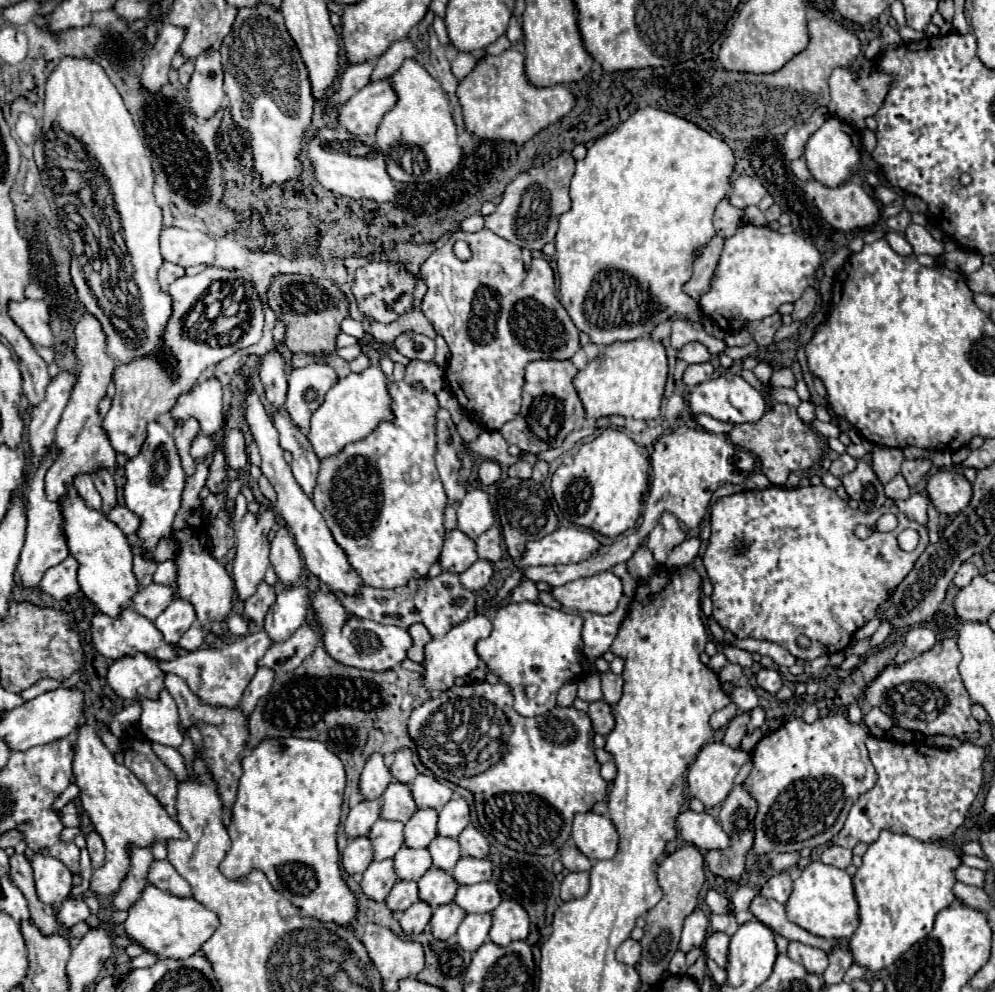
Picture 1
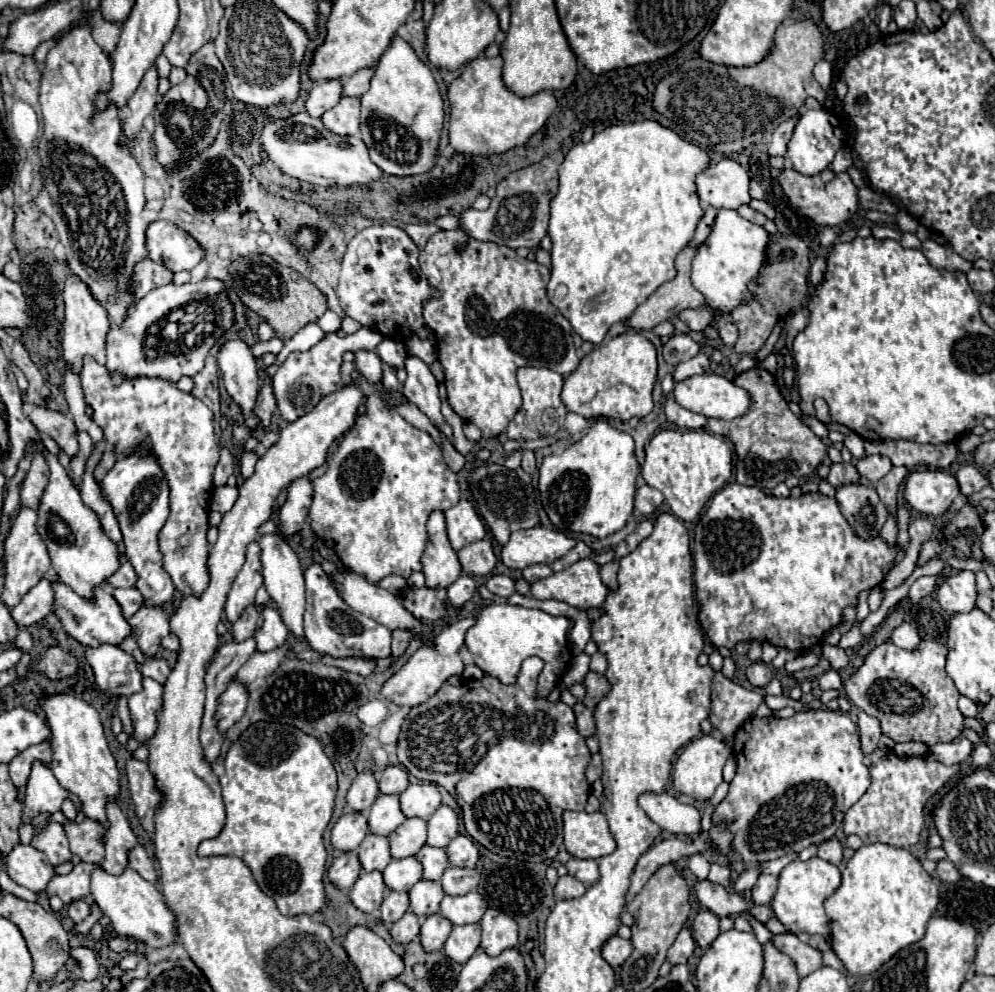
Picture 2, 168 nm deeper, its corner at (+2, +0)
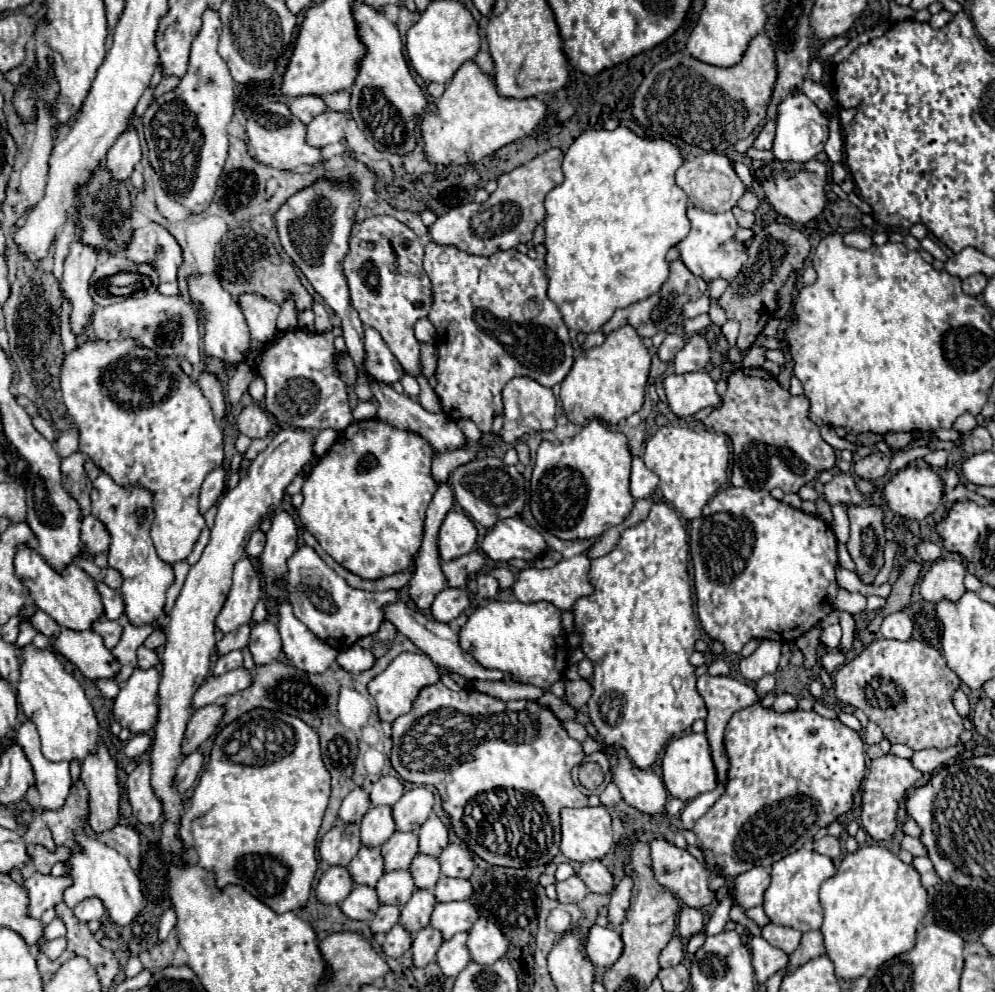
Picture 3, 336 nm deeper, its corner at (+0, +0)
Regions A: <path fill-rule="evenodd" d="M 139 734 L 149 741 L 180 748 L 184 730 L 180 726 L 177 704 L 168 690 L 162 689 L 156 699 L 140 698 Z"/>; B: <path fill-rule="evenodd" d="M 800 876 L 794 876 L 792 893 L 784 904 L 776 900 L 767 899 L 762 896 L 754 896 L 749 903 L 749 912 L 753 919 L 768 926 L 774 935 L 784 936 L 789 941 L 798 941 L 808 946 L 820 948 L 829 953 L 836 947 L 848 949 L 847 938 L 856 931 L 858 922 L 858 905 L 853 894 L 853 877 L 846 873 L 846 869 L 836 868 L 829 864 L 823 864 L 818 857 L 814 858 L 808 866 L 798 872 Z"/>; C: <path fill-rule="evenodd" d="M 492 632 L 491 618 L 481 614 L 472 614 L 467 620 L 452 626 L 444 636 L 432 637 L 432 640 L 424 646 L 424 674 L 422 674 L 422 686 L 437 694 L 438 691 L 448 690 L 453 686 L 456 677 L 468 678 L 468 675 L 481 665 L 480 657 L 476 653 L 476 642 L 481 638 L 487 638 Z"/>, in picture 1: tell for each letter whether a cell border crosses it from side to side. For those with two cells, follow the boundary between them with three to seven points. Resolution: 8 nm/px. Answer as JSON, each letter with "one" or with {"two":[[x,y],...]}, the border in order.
{"A":"one","B":{"two":[[783,904],[785,915],[812,934],[828,939],[835,938],[846,941]]},"C":"one"}

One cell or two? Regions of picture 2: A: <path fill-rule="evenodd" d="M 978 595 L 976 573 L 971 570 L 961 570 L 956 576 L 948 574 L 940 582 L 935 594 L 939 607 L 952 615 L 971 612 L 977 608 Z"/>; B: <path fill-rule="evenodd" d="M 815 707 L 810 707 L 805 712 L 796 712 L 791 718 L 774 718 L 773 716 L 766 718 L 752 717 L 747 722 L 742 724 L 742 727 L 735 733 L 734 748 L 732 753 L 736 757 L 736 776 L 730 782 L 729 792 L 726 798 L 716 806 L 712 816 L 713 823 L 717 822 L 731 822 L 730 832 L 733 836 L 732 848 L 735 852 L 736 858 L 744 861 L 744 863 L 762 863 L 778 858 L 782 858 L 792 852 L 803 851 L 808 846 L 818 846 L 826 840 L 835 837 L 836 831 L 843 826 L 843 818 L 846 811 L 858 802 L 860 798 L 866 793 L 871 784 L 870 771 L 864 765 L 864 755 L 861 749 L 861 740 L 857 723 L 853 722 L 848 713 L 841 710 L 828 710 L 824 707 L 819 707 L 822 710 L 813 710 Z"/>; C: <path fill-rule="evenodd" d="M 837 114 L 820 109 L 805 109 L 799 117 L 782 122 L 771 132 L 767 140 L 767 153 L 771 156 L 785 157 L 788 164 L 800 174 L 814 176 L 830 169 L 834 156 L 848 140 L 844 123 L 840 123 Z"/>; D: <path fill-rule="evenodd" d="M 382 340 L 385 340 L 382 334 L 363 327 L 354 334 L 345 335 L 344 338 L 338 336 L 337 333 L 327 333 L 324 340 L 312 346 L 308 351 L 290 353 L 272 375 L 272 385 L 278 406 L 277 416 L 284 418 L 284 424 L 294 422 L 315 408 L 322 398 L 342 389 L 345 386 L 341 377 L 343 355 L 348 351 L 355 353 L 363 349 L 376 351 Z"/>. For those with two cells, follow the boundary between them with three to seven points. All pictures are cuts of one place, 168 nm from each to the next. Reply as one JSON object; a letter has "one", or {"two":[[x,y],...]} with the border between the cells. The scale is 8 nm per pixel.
{"A":"one","B":"one","C":{"two":[[799,117],[794,126],[793,133],[787,142],[785,157]]},"D":"one"}

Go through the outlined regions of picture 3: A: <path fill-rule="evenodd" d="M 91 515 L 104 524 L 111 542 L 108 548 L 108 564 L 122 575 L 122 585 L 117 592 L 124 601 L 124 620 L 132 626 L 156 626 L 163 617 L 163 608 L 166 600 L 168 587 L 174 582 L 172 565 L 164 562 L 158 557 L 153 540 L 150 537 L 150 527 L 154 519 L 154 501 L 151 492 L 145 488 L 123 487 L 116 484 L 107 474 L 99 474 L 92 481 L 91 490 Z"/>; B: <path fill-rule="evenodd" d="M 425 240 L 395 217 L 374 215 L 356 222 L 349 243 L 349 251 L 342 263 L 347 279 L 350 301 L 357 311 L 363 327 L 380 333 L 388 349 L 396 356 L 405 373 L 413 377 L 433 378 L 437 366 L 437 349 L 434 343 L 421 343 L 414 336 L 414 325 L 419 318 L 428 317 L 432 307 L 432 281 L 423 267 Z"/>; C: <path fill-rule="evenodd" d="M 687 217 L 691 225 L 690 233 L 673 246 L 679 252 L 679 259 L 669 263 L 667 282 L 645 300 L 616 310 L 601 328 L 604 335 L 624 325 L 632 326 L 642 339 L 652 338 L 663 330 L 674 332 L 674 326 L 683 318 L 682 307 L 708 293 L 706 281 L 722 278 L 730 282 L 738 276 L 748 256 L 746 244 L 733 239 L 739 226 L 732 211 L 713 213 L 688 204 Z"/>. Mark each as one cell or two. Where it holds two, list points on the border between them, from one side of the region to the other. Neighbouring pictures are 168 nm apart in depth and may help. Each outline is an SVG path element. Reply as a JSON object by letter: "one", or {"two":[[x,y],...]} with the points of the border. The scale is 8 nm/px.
{"A":"one","B":{"two":[[421,343],[418,359],[421,374]]},"C":{"two":[[678,259],[692,272],[705,281]]}}

